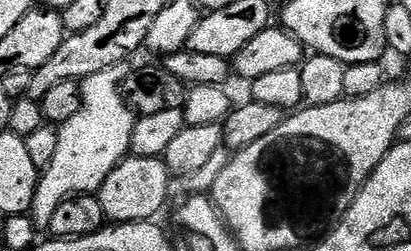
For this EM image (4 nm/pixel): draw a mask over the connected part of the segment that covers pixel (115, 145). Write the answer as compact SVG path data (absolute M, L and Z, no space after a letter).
M122 66L109 68L81 81L80 114L68 118L68 122L58 128L56 154L39 175L36 198L32 198L28 214L39 230L49 229L52 214L56 214L56 206L68 198L97 194L100 186L104 186L104 178L116 170L121 160L131 155L130 143L136 113L124 95L124 81L128 75L127 69L124 69Z

